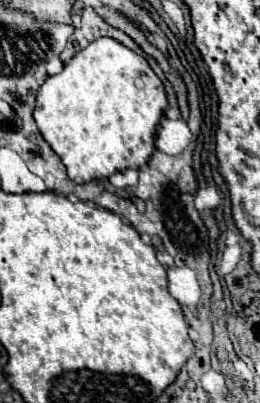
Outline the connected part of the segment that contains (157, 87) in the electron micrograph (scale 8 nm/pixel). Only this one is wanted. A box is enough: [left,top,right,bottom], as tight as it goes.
[34,37,166,183]

